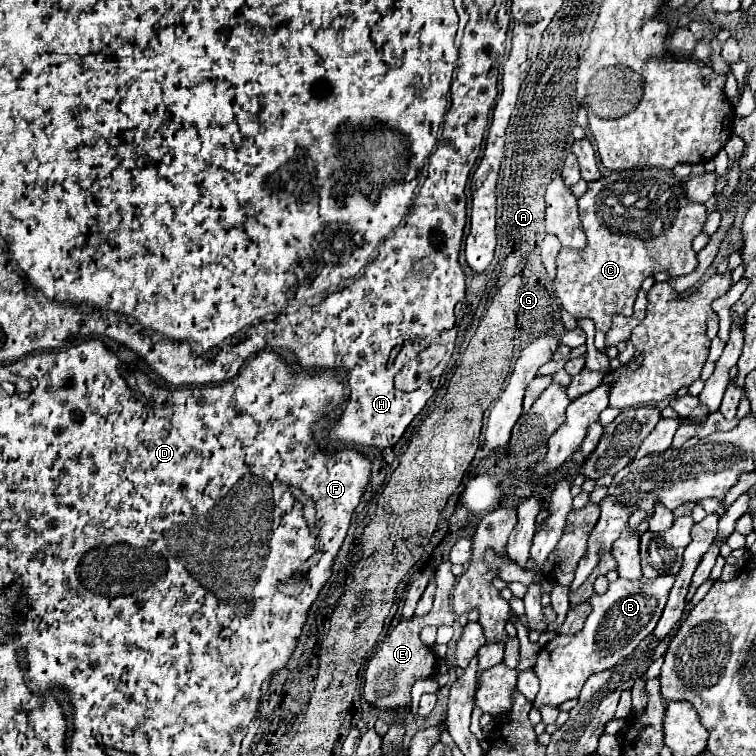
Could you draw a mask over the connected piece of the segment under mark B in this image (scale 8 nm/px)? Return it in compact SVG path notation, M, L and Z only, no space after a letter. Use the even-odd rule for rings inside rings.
M674 575L640 581L628 581L618 577L614 583L608 585L606 593L592 593L592 613L588 615L584 629L576 635L556 635L548 645L542 647L534 665L534 671L540 679L540 691L534 699L534 707L558 707L568 699L576 699L580 695L580 687L584 687L586 679L592 673L612 669L620 659L628 657L636 649L640 639L654 631L674 579Z

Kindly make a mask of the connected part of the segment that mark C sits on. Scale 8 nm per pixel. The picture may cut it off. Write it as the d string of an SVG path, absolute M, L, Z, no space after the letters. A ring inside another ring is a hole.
M630 169L620 173L610 173L600 177L598 181L588 183L588 191L578 199L580 221L584 233L588 237L588 245L584 249L568 249L562 247L556 259L556 295L562 307L572 317L588 317L596 323L596 329L608 331L612 323L612 315L632 315L632 307L640 285L646 277L654 277L656 273L668 273L670 277L692 273L696 267L696 253L692 251L692 239L702 231L706 223L706 207L698 203L684 201L682 179L678 179L672 171L664 169ZM608 193L648 193L648 207L638 209L634 205L624 205L620 197Z

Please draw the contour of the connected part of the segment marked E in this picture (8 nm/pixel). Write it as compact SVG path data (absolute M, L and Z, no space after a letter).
M412 617L408 621L400 621L384 639L382 647L374 653L374 657L368 661L366 667L366 675L364 675L364 699L385 711L393 711L390 709L390 699L396 699L397 707L408 707L411 703L411 692L414 681L424 679L428 675L434 673L434 665L436 665L436 656L422 642L418 633L420 633L420 625L422 617Z

